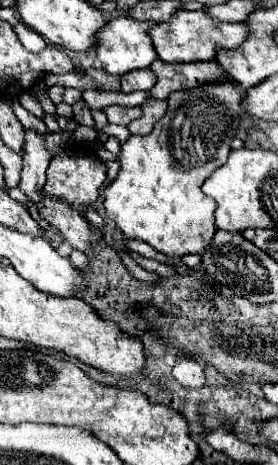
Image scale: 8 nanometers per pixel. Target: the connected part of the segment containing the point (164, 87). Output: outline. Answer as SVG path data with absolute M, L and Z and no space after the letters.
M155 59L151 71L157 77L151 95L155 99L167 99L173 91L187 91L203 83L225 83L229 75L219 67L217 61L195 61L195 63L163 63Z

